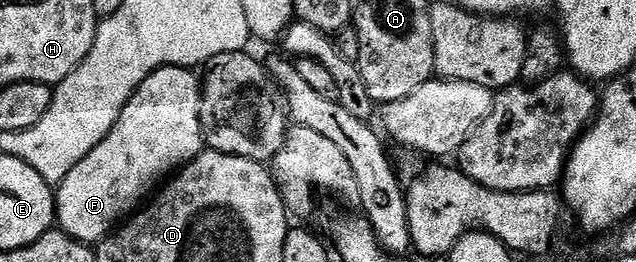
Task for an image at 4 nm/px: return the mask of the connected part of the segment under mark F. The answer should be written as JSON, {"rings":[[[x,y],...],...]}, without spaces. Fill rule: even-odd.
{"rings":[[[161,67],[160,70],[153,71],[140,85],[140,89],[134,91],[128,105],[124,105],[108,137],[104,137],[104,141],[100,141],[100,145],[96,145],[96,149],[92,149],[92,153],[88,153],[88,157],[84,157],[84,161],[80,161],[80,165],[76,165],[76,169],[72,169],[72,173],[68,173],[68,177],[64,177],[64,181],[57,184],[57,226],[81,243],[87,245],[101,243],[167,176],[202,154],[204,140],[200,125],[201,104],[202,85],[199,76],[191,68]]]}

